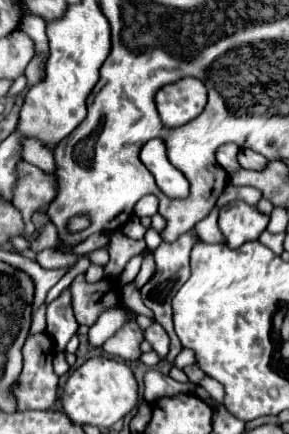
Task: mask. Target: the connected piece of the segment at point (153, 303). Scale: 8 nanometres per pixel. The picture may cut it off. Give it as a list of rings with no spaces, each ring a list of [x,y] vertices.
[[[186,232],[182,234],[176,242],[164,242],[160,244],[156,250],[154,250],[154,260],[156,260],[156,272],[154,276],[140,288],[140,294],[142,294],[142,300],[144,304],[156,314],[156,320],[162,324],[162,328],[167,332],[170,337],[170,350],[168,352],[168,360],[174,362],[176,354],[182,350],[182,344],[178,336],[176,336],[173,320],[172,320],[172,305],[171,301],[174,298],[174,294],[178,292],[178,288],[188,280],[190,276],[190,248],[194,246],[194,236],[196,232]]]

